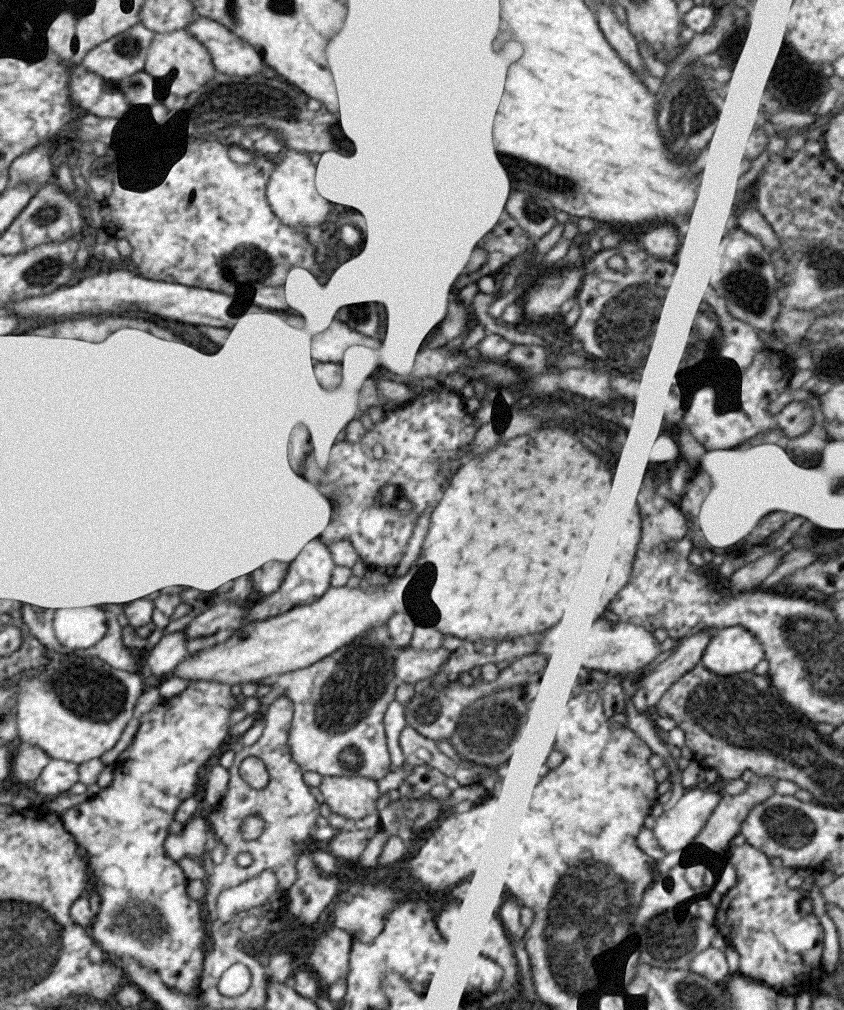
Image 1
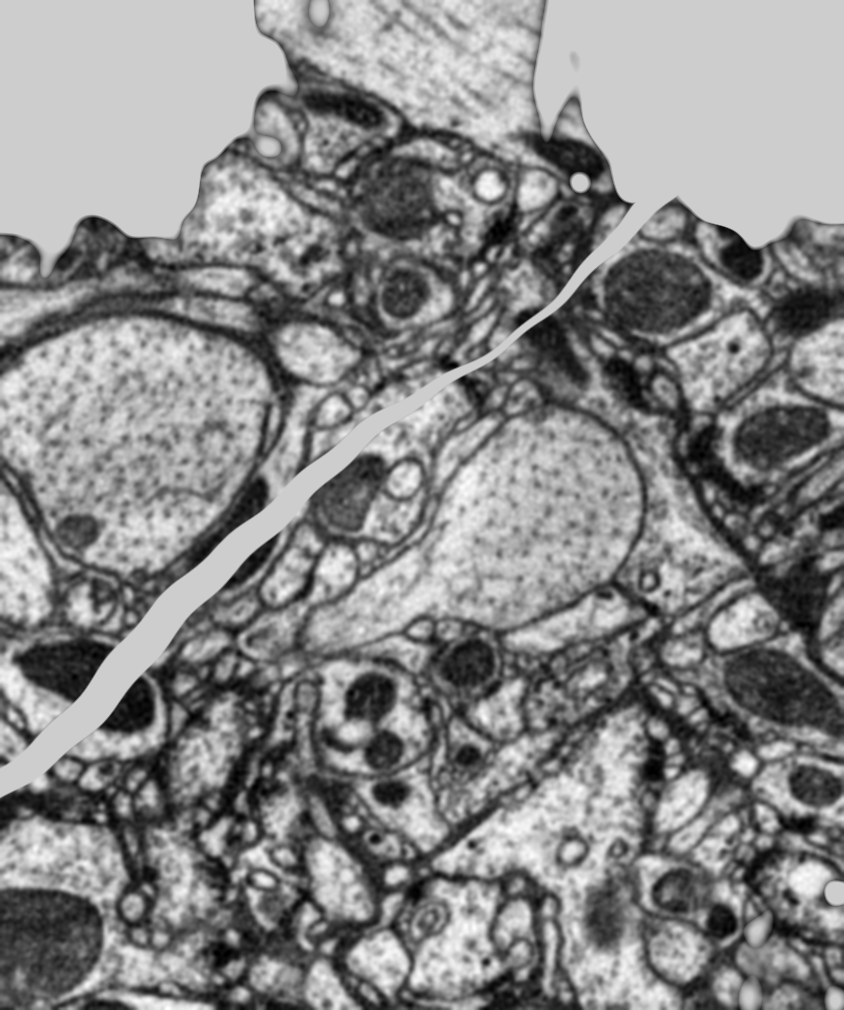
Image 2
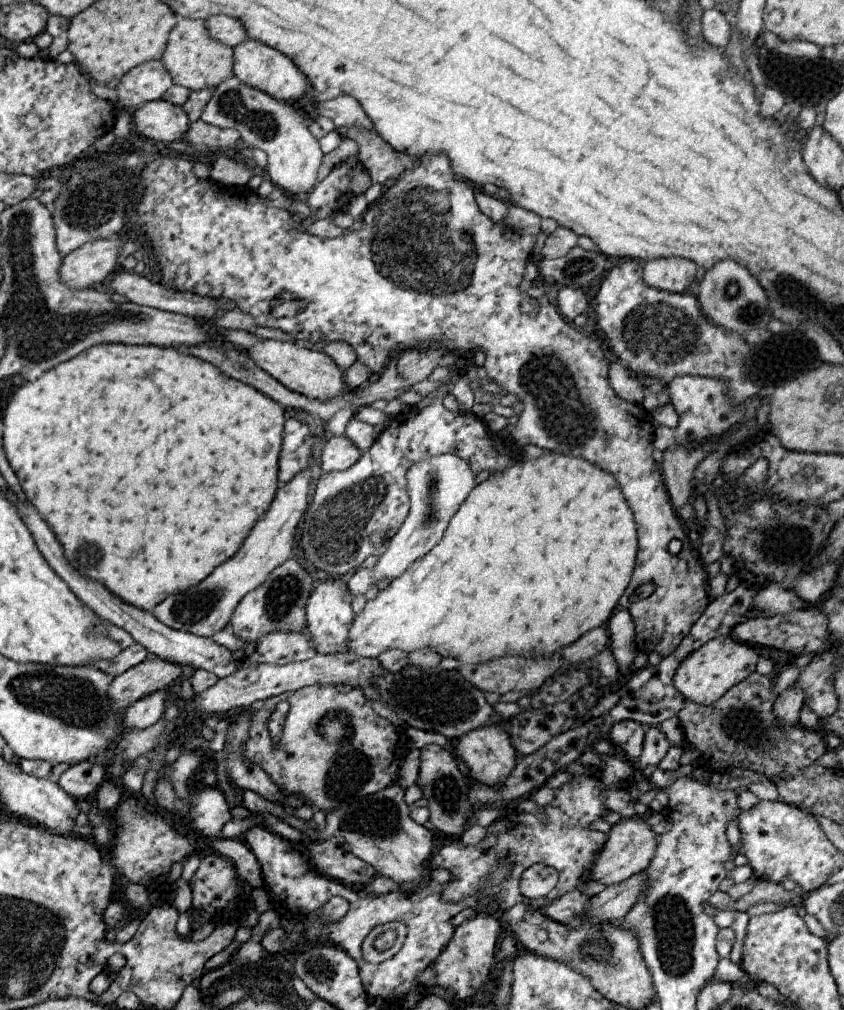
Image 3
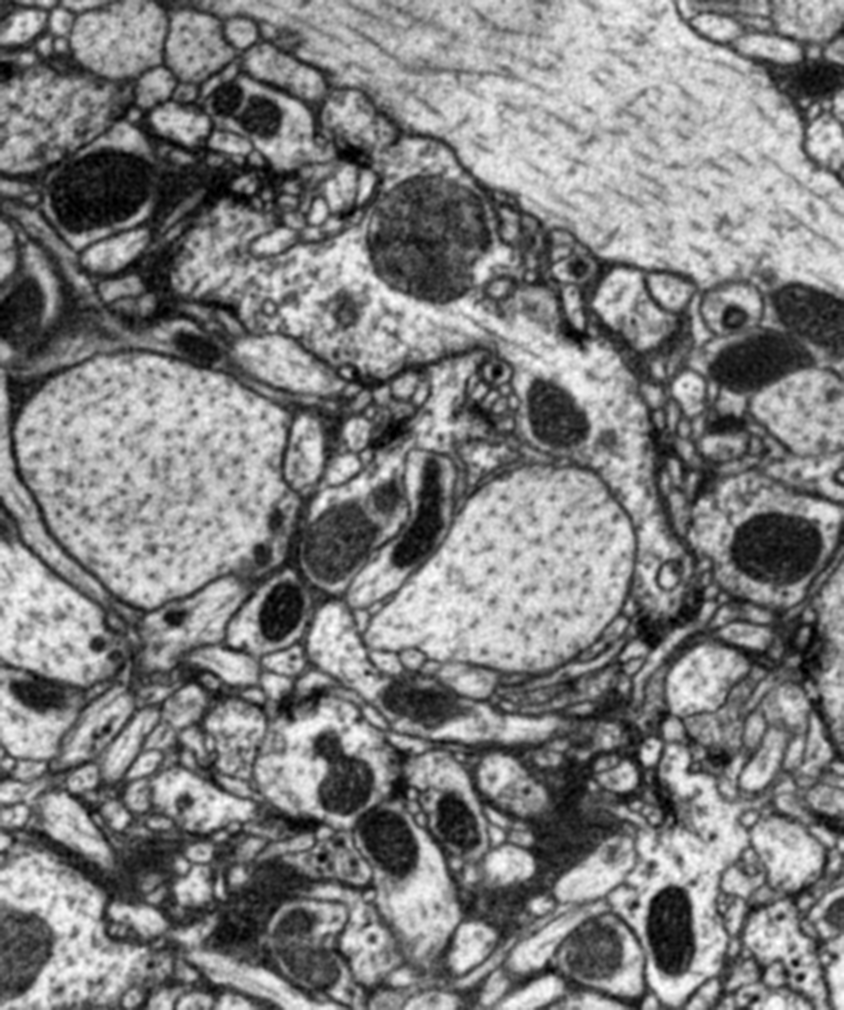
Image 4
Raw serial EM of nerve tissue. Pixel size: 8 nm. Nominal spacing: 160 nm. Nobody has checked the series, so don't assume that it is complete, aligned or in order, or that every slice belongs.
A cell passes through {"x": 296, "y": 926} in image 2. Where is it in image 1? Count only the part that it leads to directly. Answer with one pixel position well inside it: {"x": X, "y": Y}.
{"x": 285, "y": 1002}

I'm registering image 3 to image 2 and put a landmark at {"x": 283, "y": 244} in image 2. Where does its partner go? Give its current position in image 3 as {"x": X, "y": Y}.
{"x": 304, "y": 280}

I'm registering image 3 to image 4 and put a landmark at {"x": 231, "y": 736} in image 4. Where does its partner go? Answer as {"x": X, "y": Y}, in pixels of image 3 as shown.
{"x": 231, "y": 736}

